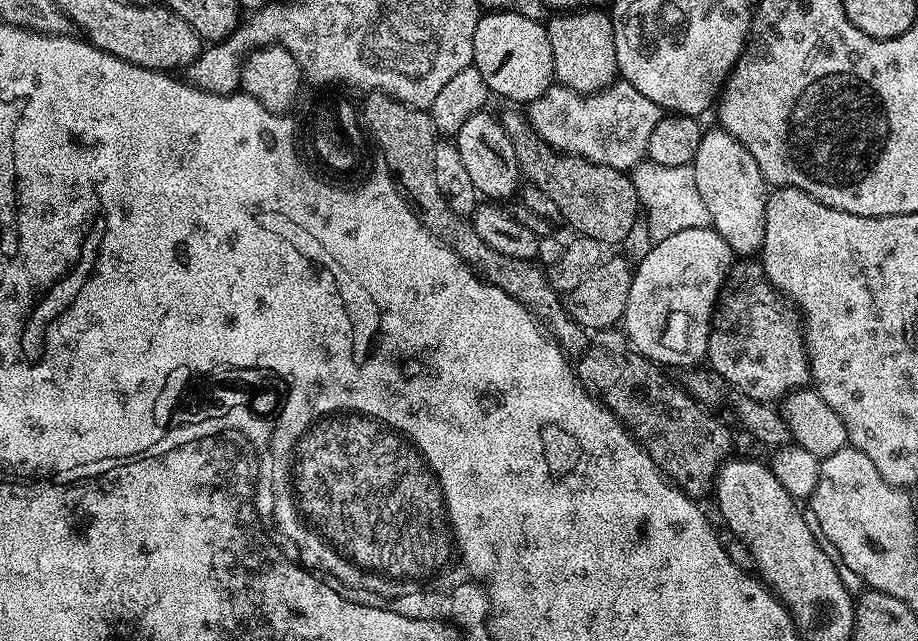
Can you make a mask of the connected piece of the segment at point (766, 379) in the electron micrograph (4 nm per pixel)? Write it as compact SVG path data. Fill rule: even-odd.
M741 259L739 262L733 263L732 268L729 270L728 276L724 280L724 286L720 290L720 298L716 301L716 311L712 313L712 329L710 330L710 338L708 339L706 364L727 387L729 384L730 387L736 388L732 390L735 390L739 395L749 396L762 404L775 405L777 402L783 401L785 396L791 396L796 389L803 388L809 383L808 347L804 341L804 326L801 313L795 304L789 302L783 293L768 281L768 276L764 273L764 265L759 259Z

